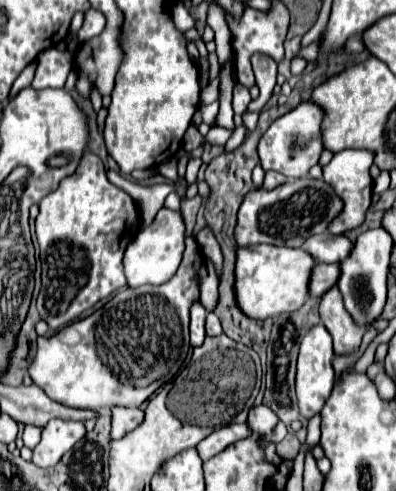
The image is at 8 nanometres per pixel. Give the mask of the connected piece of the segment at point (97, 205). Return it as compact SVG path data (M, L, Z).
M92 152L84 154L72 176L42 198L36 218L36 238L44 262L38 312L48 322L50 334L72 324L96 302L126 286L122 256L128 242L138 234L138 226L134 200L108 180L102 160Z

